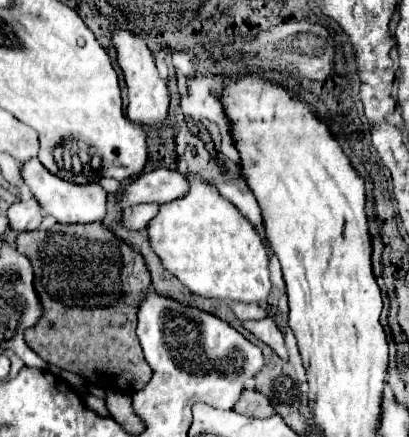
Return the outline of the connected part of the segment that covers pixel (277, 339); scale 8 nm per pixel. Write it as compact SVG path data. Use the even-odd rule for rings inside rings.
M264 318L264 320L250 320L244 322L246 330L252 332L258 340L262 340L264 344L268 344L282 360L288 360L288 352L284 346L284 336L278 330L278 326L272 322L272 318Z

